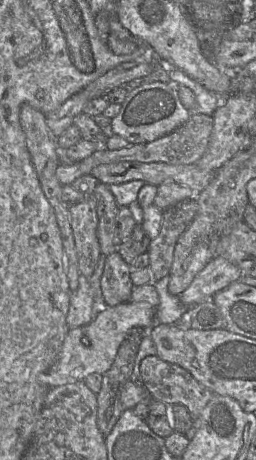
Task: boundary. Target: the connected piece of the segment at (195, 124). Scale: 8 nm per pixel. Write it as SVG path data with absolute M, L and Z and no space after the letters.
M205 114L191 115L183 125L152 142L129 145L116 150L99 148L80 162L61 163L56 170L56 177L62 185L71 185L77 178L90 174L99 165L126 161L157 162L171 165L195 164L205 153L212 130L213 116Z

